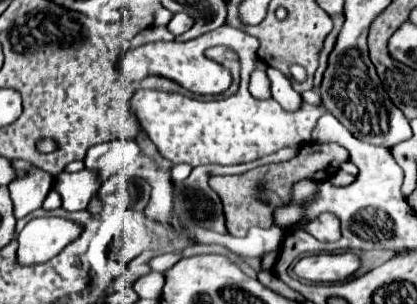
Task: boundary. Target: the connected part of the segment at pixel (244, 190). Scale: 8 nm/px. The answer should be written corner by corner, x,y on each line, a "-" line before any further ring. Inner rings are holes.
310,142
310,144
302,146
298,156
288,162
266,164
266,166
248,170
240,176
212,176
210,188
214,192
218,192
218,196
222,198
228,232
232,236
246,236
248,228
252,228
252,226
270,228
274,224
274,210
284,204
290,204
292,186
296,182
300,182
300,180
314,180
314,182
328,180
334,172
338,172
340,164
346,160
348,160
348,152
342,146

